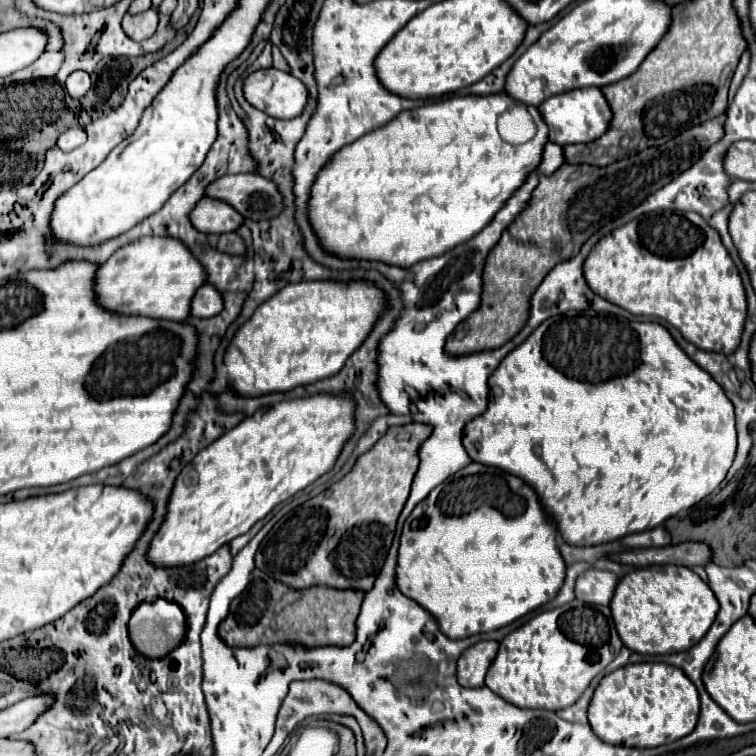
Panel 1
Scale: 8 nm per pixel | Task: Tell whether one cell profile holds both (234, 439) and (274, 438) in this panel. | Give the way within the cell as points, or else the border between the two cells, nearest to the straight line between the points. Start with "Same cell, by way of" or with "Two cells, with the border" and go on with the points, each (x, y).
Same cell, by way of (240, 433), (268, 432)

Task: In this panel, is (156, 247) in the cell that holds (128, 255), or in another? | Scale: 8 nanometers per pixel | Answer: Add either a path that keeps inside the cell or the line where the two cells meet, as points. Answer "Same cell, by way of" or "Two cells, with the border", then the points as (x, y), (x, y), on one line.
Same cell, by way of (142, 252)

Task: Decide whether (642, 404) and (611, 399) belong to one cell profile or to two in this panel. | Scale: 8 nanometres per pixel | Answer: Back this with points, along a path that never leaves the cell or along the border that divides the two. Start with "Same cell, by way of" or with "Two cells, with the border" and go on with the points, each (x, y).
Same cell, by way of (638, 403)

